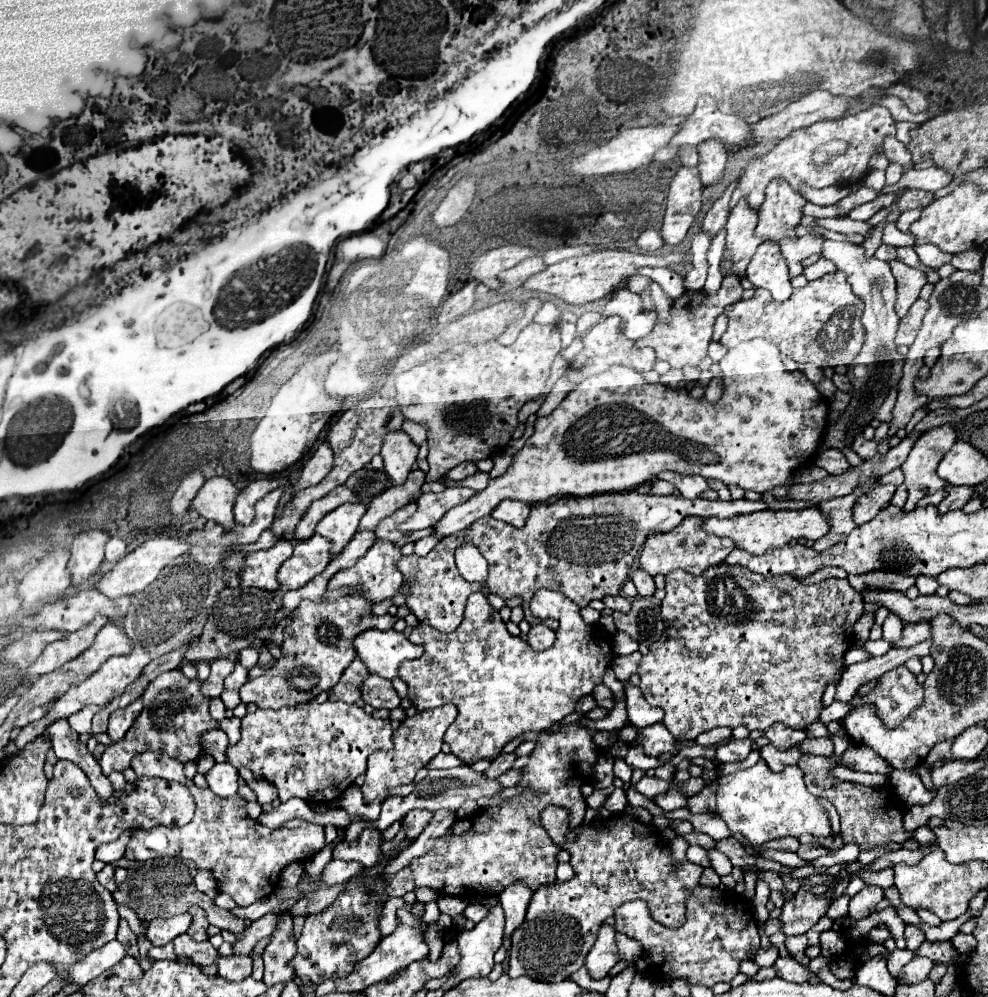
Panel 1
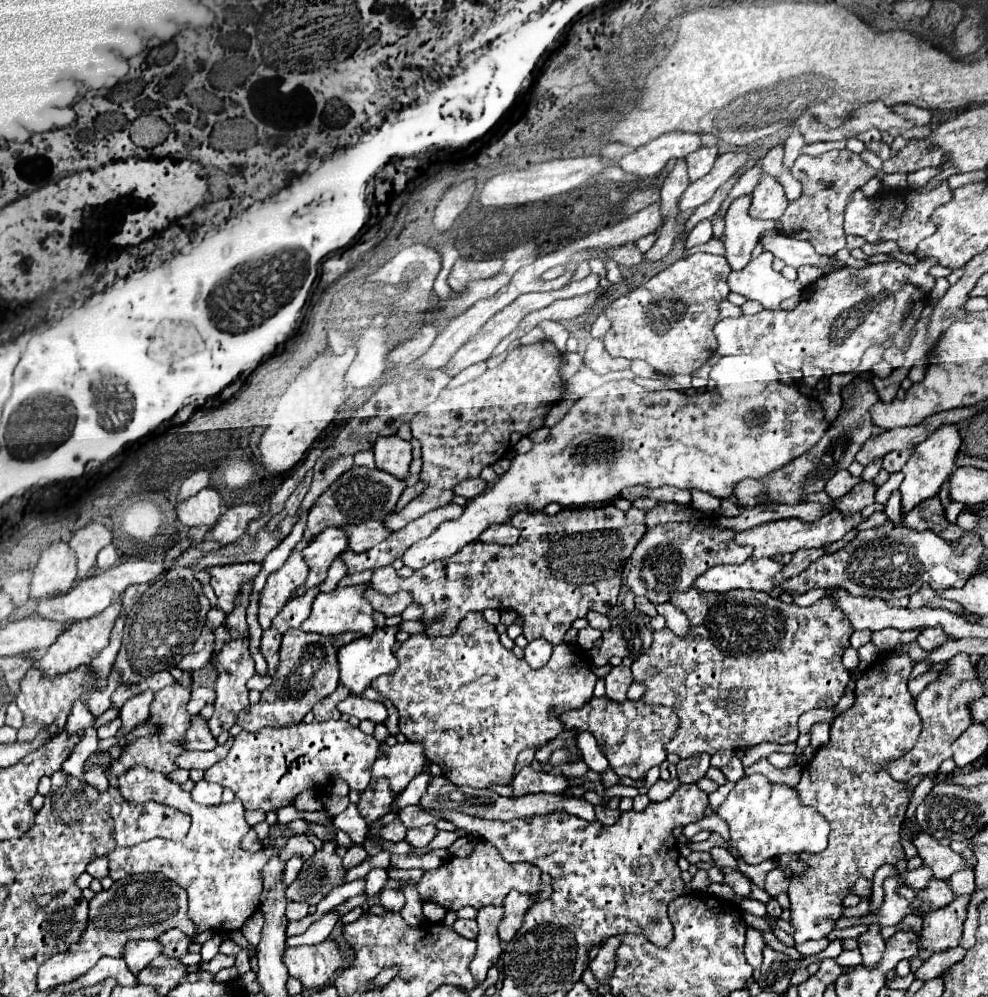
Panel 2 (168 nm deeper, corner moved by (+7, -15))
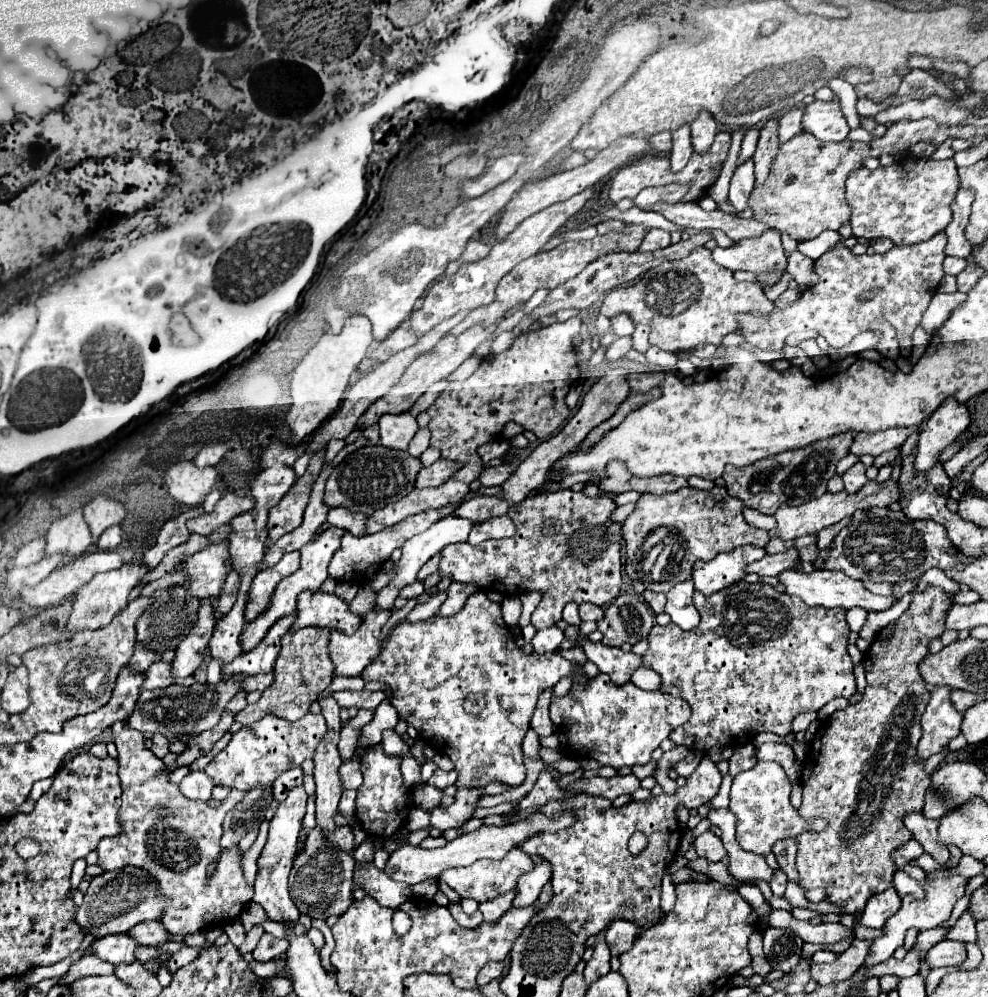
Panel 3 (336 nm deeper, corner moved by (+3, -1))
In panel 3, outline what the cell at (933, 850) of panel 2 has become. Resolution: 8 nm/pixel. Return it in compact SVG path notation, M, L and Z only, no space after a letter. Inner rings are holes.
M909 813L909 815L905 815L905 827L923 845L925 853L929 853L939 865L945 865L947 861L951 861L949 849L945 849L945 845L941 845L939 837L937 837L939 821L927 819L923 813Z

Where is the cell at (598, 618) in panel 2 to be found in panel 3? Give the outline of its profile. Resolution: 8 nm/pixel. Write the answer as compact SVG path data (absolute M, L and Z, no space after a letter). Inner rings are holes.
M581 603L579 615L581 615L583 621L599 621L601 617L605 617L603 609L599 605L593 605L593 603Z

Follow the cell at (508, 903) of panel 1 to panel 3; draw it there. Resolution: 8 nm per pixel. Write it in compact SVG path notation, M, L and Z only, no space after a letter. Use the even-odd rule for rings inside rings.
M541 863L535 865L533 871L525 873L517 881L517 897L513 899L513 907L529 907L537 901L543 885L551 879L551 865Z

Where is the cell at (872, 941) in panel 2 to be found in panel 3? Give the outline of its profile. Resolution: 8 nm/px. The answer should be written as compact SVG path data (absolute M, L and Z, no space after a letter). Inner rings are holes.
M893 885L889 889L885 889L883 893L877 893L869 899L863 915L861 915L861 925L863 927L871 927L871 929L881 929L883 923L897 913L897 909L901 907L901 899L897 895L897 891L893 889Z

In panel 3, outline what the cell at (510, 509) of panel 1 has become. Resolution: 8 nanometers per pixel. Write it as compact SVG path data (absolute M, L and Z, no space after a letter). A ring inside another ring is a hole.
M503 515L503 517L493 517L493 519L485 519L483 523L477 523L471 529L467 541L471 545L479 545L481 541L487 541L487 539L503 539L503 537L513 537L513 535L515 535L513 519Z

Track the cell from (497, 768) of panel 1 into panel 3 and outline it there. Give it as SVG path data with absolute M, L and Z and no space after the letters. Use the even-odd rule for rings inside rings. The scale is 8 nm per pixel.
M547 689L545 693L541 693L539 701L537 701L537 709L533 713L531 719L531 729L539 735L539 737L547 737L553 733L553 723L549 719L549 703L551 703L551 689Z

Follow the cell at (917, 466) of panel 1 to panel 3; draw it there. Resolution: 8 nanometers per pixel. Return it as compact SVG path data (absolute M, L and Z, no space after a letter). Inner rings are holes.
M949 397L921 427L917 439L915 473L927 473L939 463L945 447L949 447L969 425L969 411L957 399Z

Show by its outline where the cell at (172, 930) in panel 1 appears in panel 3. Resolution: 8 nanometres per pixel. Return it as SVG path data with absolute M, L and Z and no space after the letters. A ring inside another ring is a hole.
M113 933L113 935L105 935L93 947L95 947L95 953L103 961L109 961L113 965L133 963L135 961L135 951L139 949L139 941L129 933Z

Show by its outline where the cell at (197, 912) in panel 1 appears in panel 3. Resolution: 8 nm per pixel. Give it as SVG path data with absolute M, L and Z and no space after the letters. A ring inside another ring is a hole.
M145 921L141 925L135 925L129 933L133 937L137 937L141 945L151 945L151 947L159 947L159 945L171 941L171 937L173 937L173 933L169 933L165 929L165 925L161 925L161 921Z

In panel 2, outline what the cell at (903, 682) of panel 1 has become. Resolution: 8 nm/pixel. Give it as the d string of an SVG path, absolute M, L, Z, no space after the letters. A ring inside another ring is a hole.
M883 651L877 655L877 659L869 665L869 669L863 671L863 675L857 679L857 701L855 705L839 715L831 725L831 739L827 745L819 747L815 751L815 757L803 765L803 777L799 781L797 795L801 805L809 805L817 809L831 825L829 845L821 853L801 853L799 861L807 865L803 873L793 873L789 883L789 899L791 899L791 925L795 927L795 943L803 943L809 939L821 939L827 937L833 929L837 919L843 915L843 899L853 893L853 885L859 877L865 877L867 881L873 879L873 873L889 863L895 865L903 859L903 847L899 843L899 829L905 819L905 811L909 807L909 801L913 797L913 791L907 789L905 783L895 781L887 773L889 761L895 761L903 757L907 751L913 749L913 745L919 739L919 733L923 729L921 717L915 711L915 699L907 691L907 679L915 667L915 661L907 653L895 653L895 651Z

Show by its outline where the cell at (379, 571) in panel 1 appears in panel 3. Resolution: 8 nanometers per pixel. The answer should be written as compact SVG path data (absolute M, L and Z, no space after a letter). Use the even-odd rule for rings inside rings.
M305 591L297 599L297 621L291 629L301 627L329 627L345 633L355 633L355 629L363 623L363 617L349 609L349 603L337 597L335 593L325 591Z

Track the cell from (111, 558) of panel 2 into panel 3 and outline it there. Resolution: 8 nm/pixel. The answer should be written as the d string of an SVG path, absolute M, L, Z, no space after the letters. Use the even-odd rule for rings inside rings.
M115 525L115 527L111 527L109 531L105 531L105 533L99 537L97 547L103 549L103 551L109 551L109 549L119 547L119 543L121 543L121 527Z

